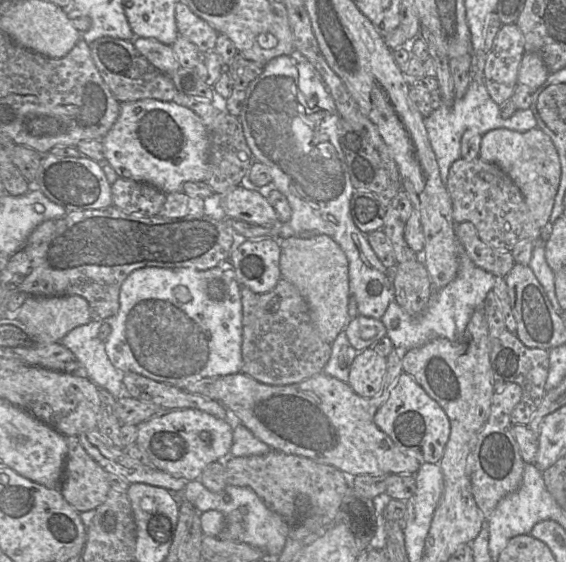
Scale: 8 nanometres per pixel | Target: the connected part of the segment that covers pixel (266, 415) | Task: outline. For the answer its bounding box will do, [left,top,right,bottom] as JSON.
[213,348,421,476]

